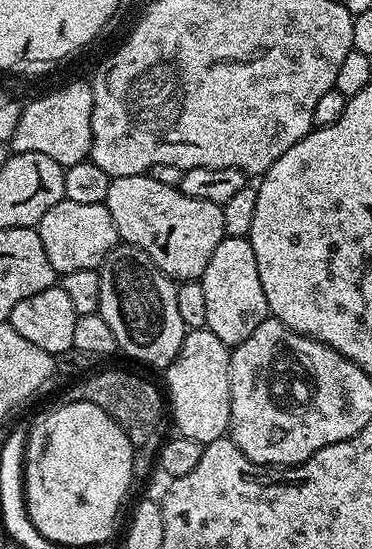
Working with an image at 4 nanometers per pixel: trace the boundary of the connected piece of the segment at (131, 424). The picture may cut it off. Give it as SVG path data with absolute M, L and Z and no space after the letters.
M99 371L80 383L75 383L67 391L65 396L68 403L92 403L105 413L116 425L129 437L132 448L139 449L142 443L147 443L155 435L163 415L165 419L165 395L159 391L147 379L134 375L131 371Z

